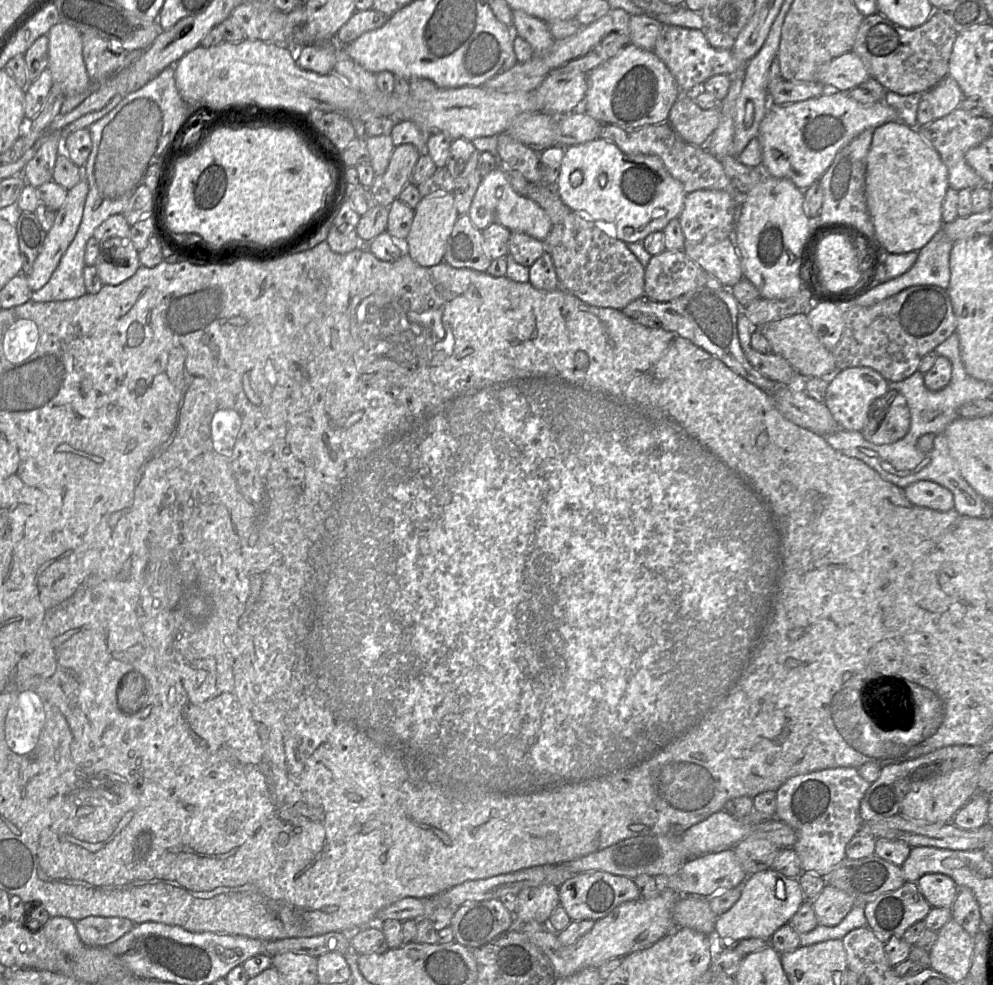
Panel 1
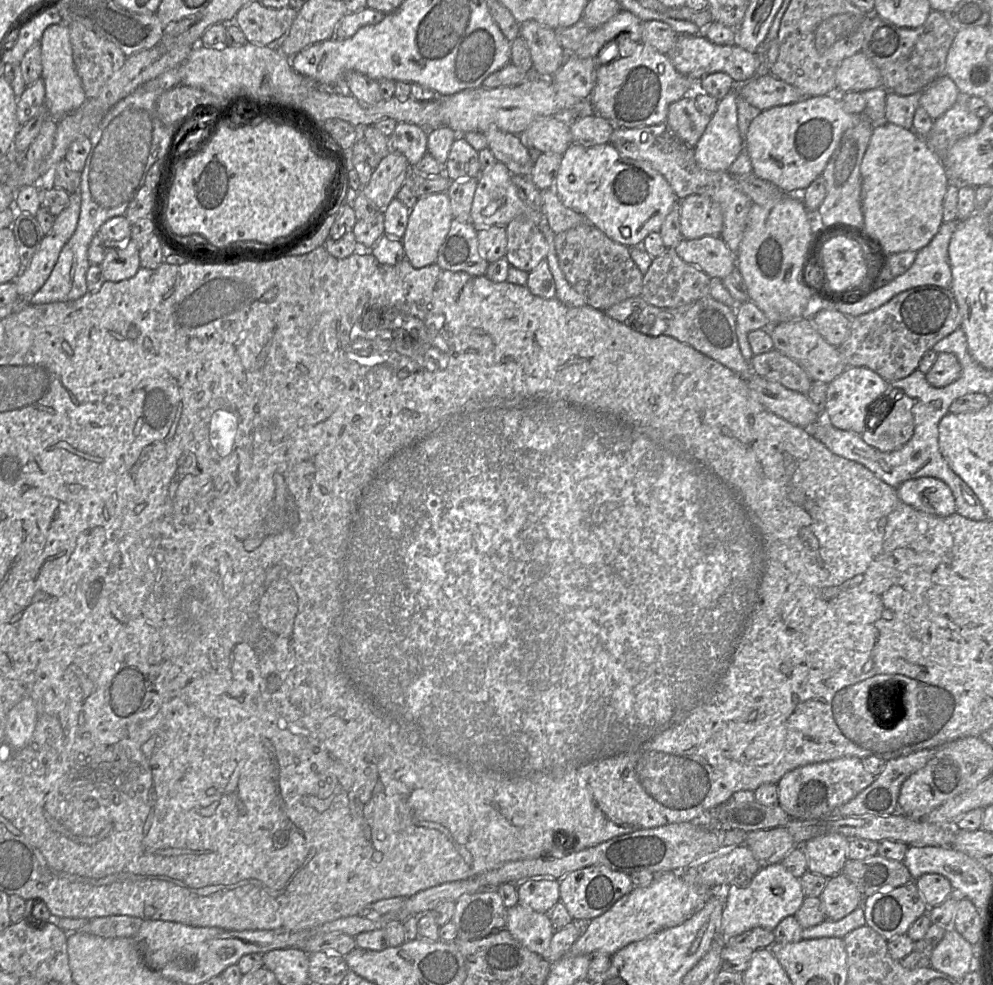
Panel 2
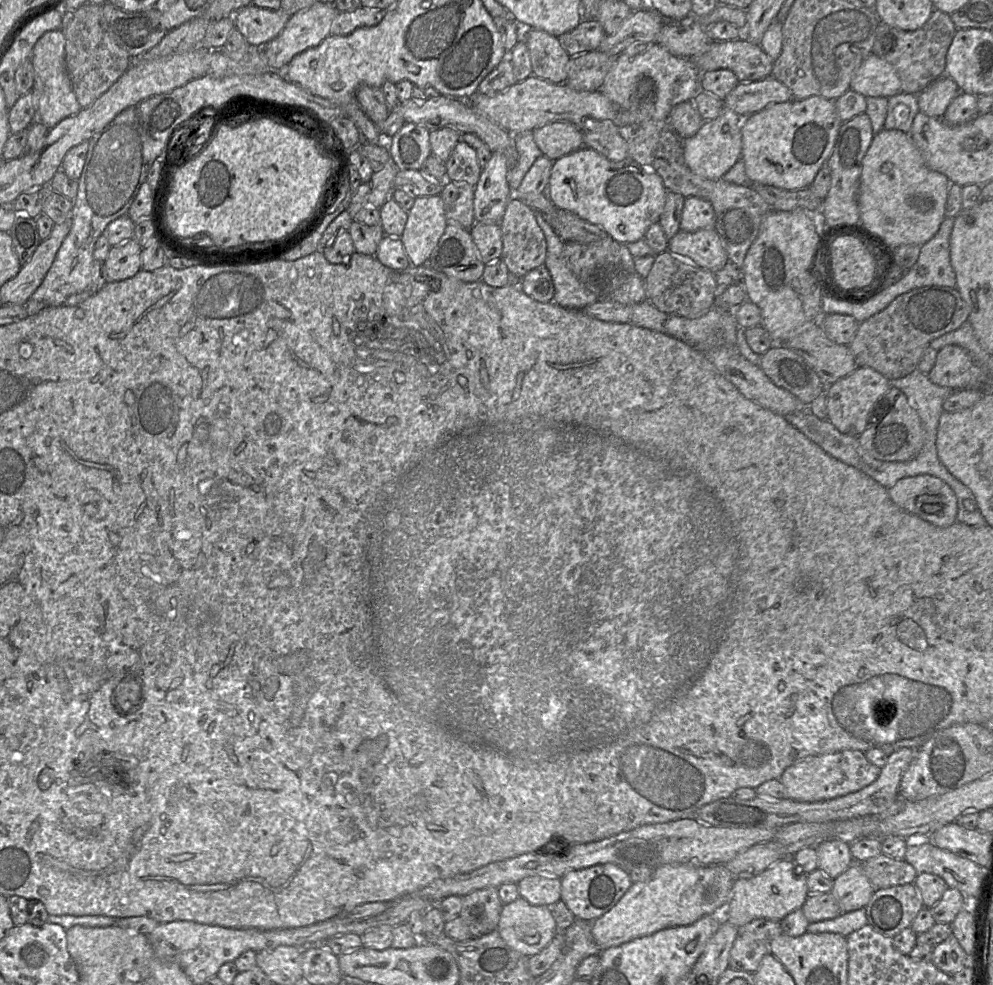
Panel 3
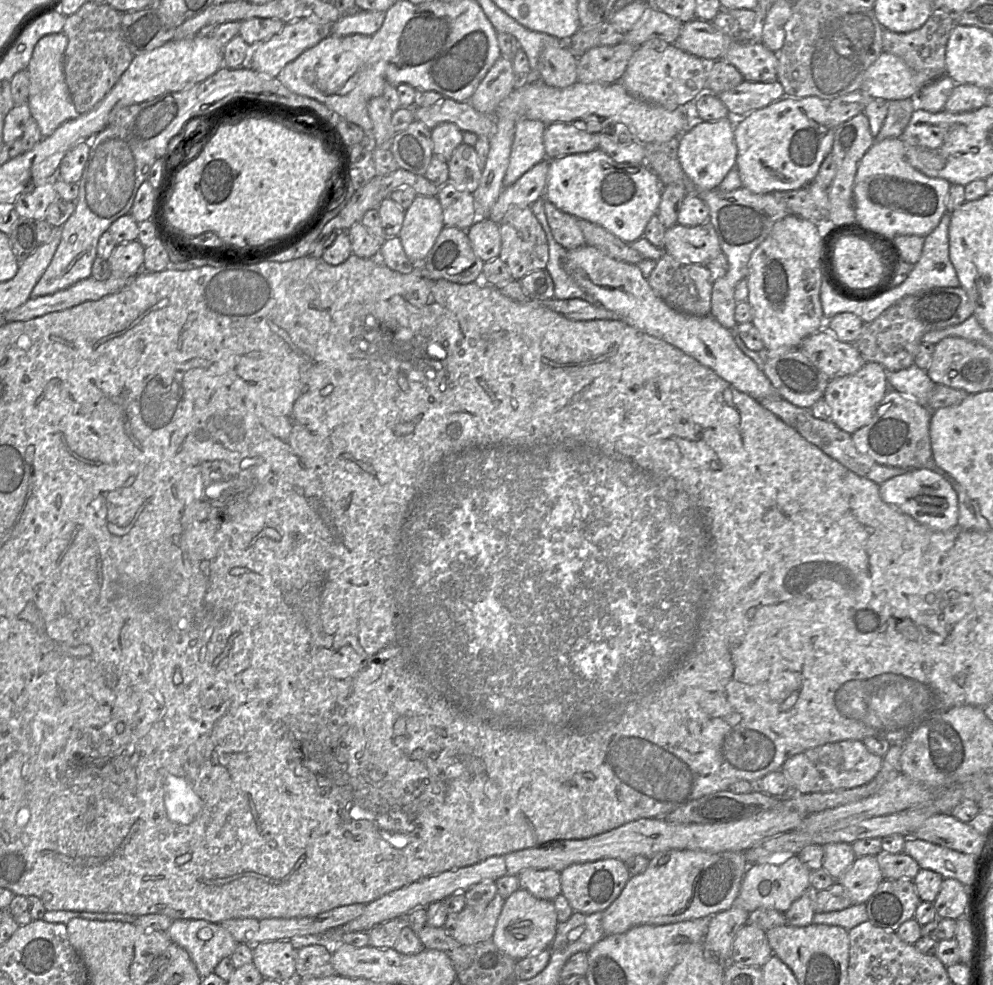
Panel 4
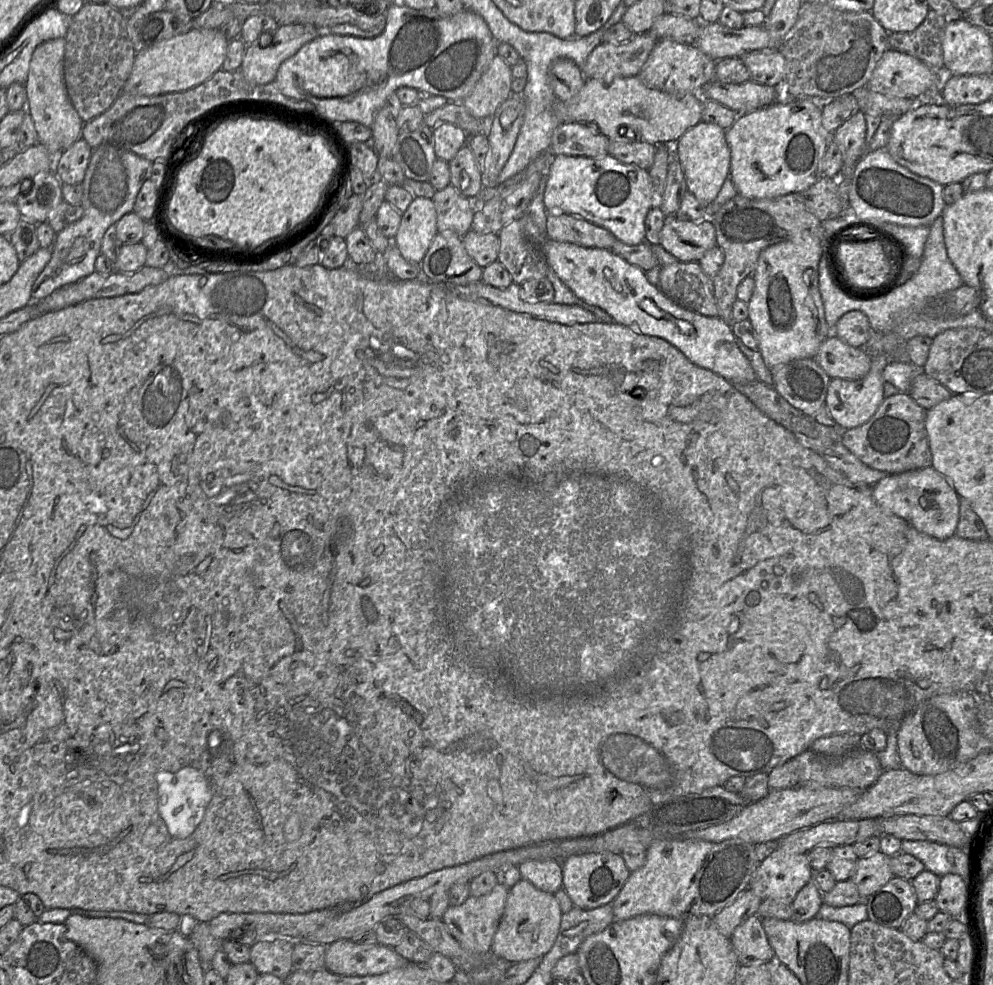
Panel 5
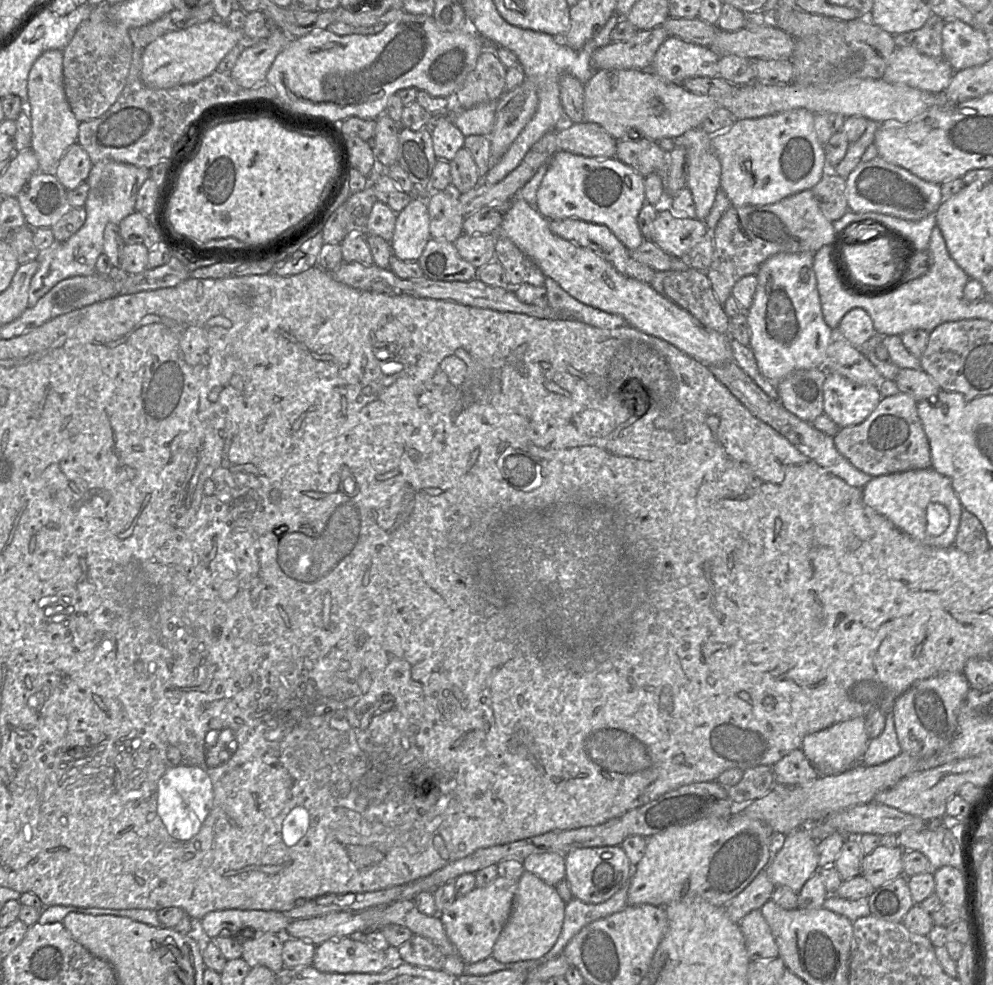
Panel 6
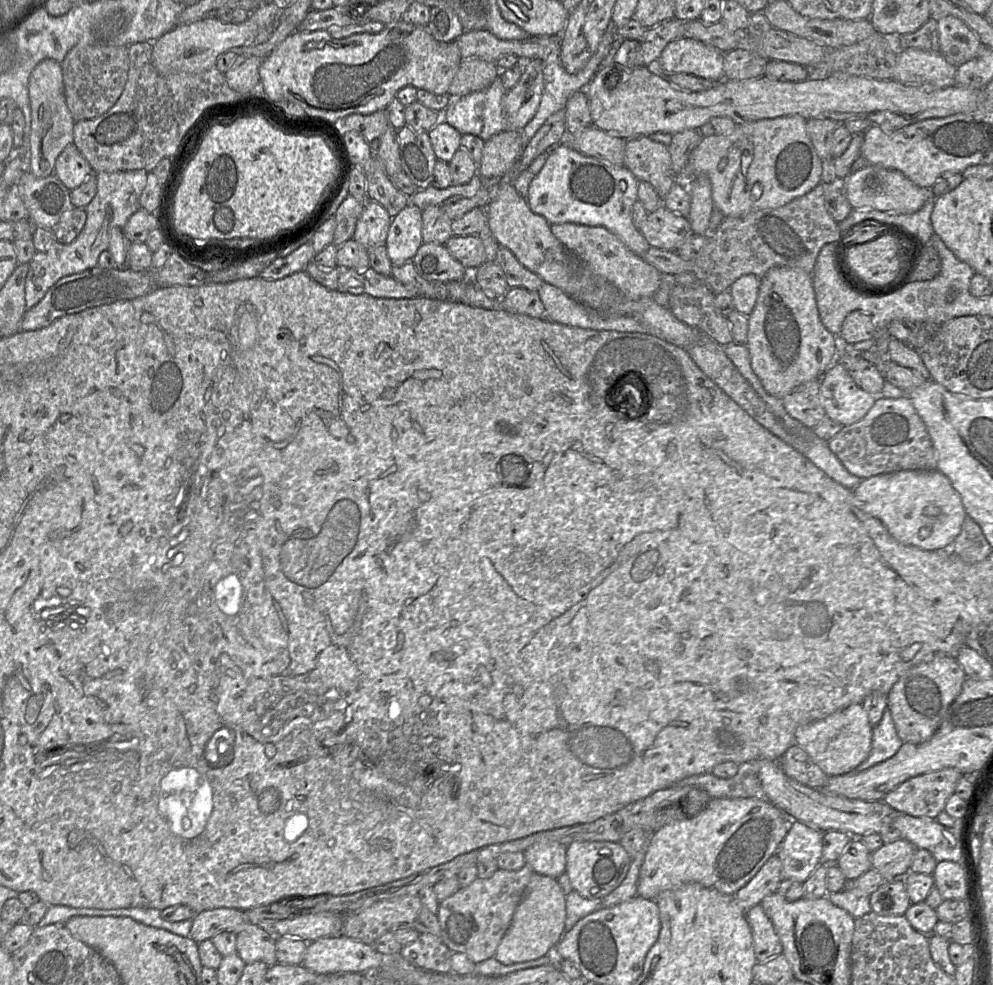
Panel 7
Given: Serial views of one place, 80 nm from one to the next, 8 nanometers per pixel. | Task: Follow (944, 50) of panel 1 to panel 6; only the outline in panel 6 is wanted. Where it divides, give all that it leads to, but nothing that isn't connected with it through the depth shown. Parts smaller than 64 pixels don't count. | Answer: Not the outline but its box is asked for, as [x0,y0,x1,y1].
[894,14,945,57]

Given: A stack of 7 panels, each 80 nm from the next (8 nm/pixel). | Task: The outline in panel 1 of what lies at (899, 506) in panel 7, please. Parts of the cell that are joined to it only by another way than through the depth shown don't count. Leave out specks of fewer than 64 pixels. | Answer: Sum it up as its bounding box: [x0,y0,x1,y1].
[904,480,954,511]

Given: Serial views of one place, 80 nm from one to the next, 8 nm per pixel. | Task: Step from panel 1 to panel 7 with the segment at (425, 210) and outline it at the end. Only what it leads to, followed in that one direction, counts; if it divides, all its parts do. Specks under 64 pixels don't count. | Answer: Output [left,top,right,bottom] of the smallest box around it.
[385,203,422,265]

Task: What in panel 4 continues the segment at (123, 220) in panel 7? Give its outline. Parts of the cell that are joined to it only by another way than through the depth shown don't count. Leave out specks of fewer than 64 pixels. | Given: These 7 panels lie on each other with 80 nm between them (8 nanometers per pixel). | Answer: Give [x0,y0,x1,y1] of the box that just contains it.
[31,126,160,298]

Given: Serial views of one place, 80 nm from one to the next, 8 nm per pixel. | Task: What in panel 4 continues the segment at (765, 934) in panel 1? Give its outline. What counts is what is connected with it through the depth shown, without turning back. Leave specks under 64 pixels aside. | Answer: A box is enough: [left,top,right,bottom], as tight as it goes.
[734,854,812,913]

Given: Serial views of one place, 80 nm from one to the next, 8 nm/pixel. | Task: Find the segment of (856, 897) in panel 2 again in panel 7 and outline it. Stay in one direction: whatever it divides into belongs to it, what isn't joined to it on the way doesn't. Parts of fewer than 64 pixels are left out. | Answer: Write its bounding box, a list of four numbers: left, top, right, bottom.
[872,839,916,882]

